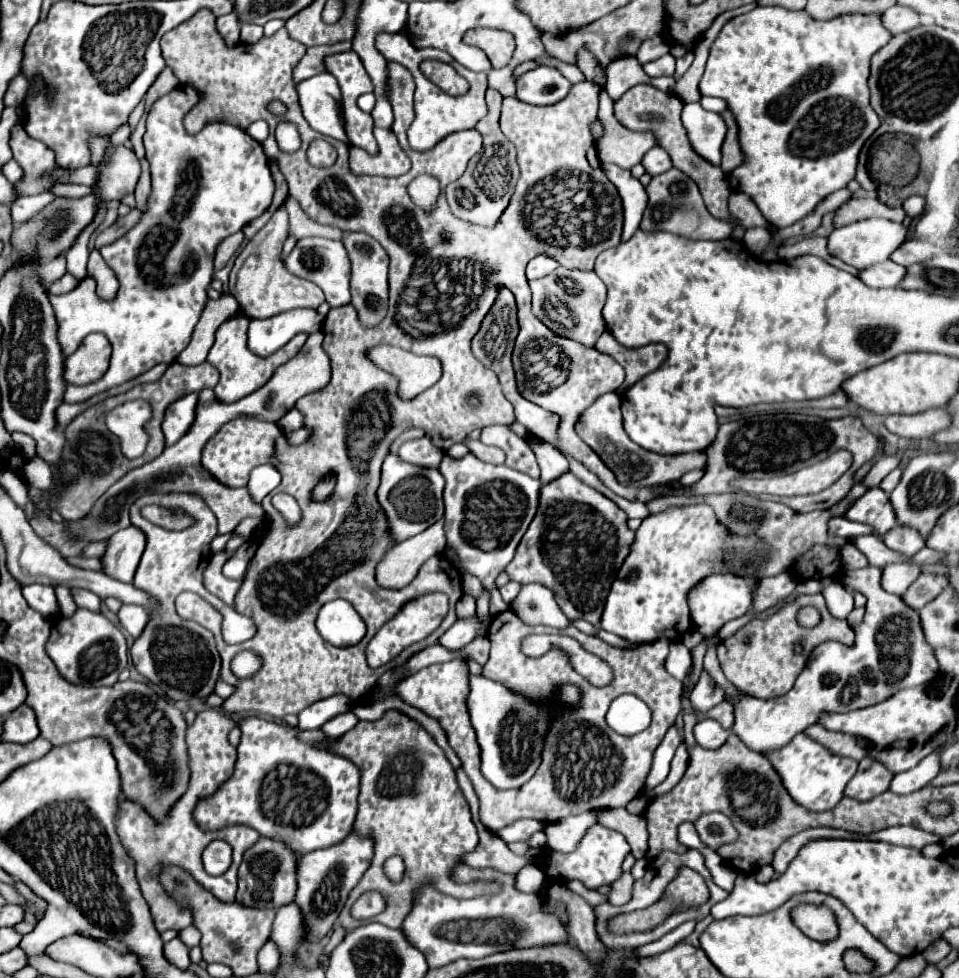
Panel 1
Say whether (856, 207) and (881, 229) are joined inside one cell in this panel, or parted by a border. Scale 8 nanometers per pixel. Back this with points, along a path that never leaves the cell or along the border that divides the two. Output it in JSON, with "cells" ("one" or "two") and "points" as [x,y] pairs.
{"cells":"two","points":[[835,229],[841,228],[842,226],[847,226],[848,224],[853,224],[854,222],[867,220],[870,218],[885,218],[886,220],[902,223]]}

